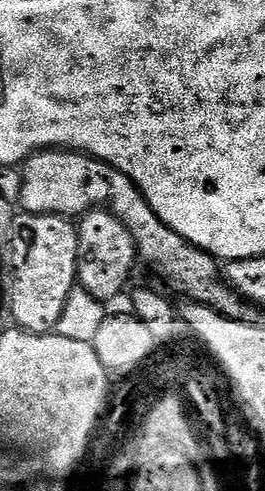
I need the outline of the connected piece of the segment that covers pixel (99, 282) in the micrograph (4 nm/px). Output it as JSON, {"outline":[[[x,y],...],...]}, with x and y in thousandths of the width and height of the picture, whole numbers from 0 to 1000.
{"outline":[[[415,426],[343,428],[294,446],[298,470],[298,554],[294,580],[381,617],[404,607],[434,607],[479,582],[494,542],[479,534],[513,532],[517,517],[498,507],[494,473]]]}

